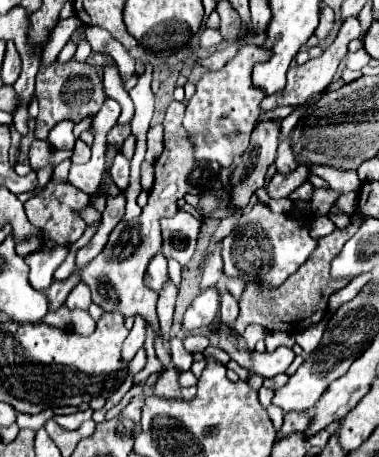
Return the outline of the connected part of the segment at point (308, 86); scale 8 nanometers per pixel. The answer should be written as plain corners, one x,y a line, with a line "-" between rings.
356,16
346,18
344,24
342,24
342,28
340,28
340,32
338,32
338,36
336,36
336,40
334,40
334,44
330,44
330,46
324,50
322,56
312,58
312,60
308,60
308,62
302,64
302,66
298,66
298,64
296,64
296,66
290,66
290,70
288,70
288,82
286,82
284,90
282,90
282,92
276,92
274,96
266,96
266,98
262,100
262,104
260,104
262,110
270,110
270,108
276,108
276,106
282,106
282,104
300,106
300,104
304,104
310,96
314,96
316,92
322,92
322,90
332,82
332,78
334,78
334,74
336,74
336,68
338,68
340,60
342,60
344,54
346,54
348,44
350,44
354,38
358,38
360,32
362,32
362,30
360,30
358,18
356,18

